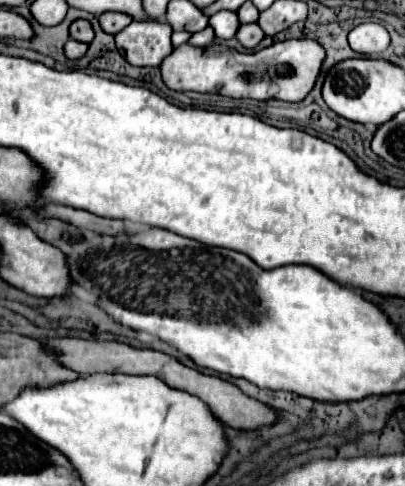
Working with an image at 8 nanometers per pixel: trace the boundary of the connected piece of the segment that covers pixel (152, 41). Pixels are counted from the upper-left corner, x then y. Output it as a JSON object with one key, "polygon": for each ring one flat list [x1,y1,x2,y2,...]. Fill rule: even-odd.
{"polygon":[[133,21,115,35,115,43,131,65,159,67,161,61,173,51,171,33,173,29,169,23]]}

